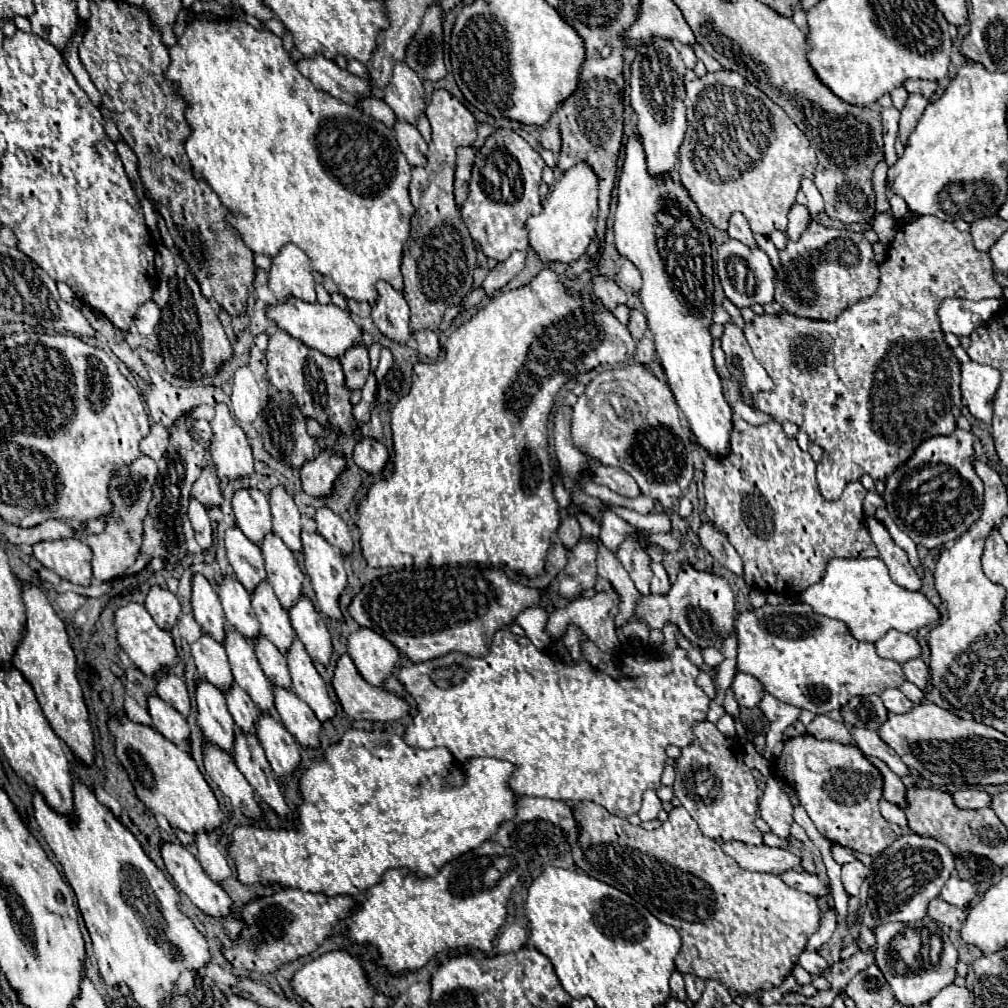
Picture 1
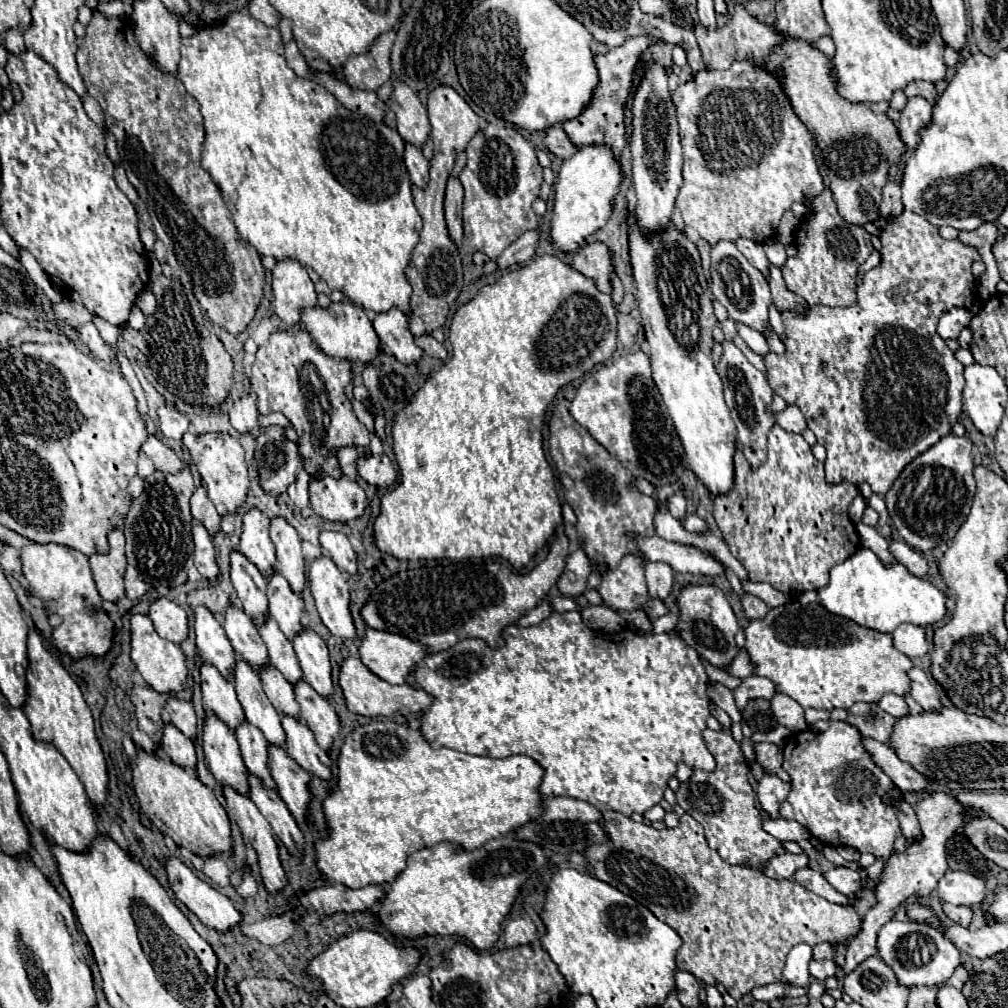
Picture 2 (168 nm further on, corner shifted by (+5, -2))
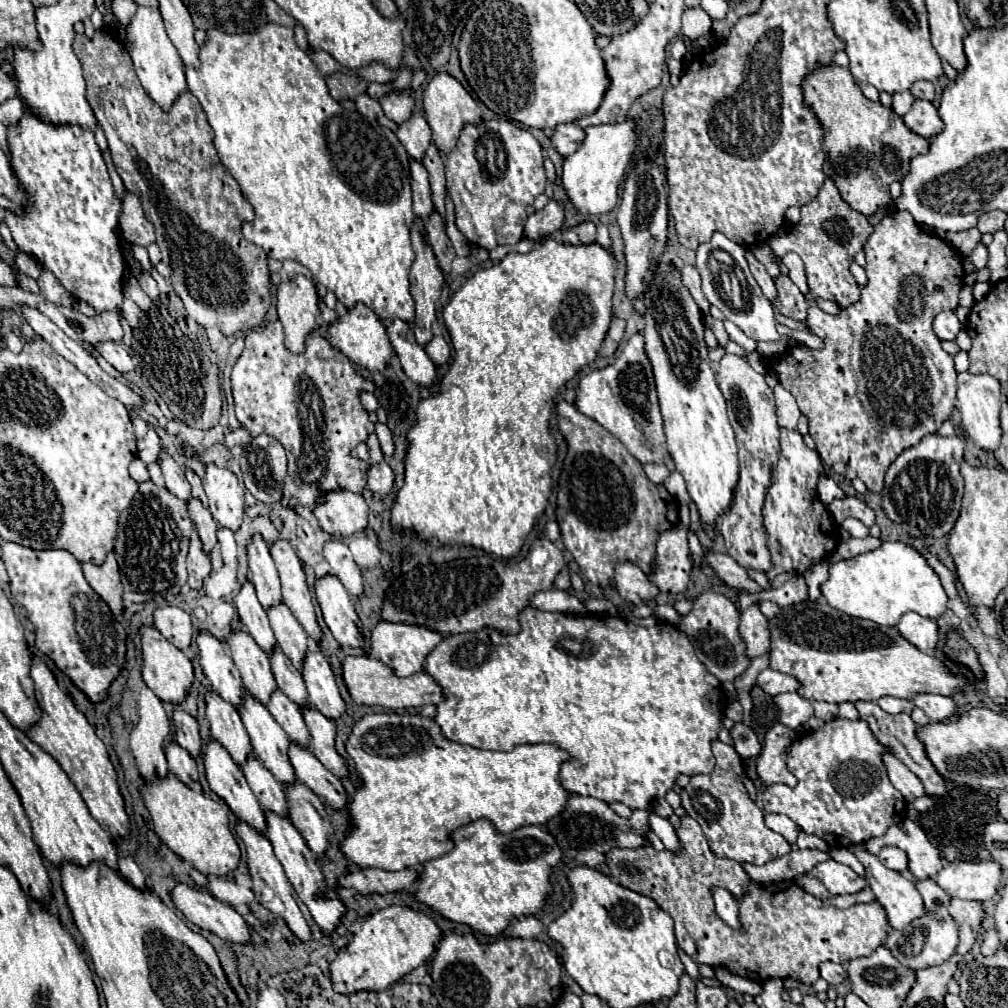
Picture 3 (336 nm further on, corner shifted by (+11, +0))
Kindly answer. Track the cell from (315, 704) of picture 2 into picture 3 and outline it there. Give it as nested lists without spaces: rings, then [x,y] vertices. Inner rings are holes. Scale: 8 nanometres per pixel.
[[[302,706],[302,716],[304,722],[310,730],[312,742],[308,746],[310,752],[314,752],[314,756],[330,770],[334,772],[338,778],[346,776],[346,762],[338,756],[336,748],[334,748],[334,738],[336,738],[336,726],[330,718],[326,718],[322,712],[318,712],[314,706]]]

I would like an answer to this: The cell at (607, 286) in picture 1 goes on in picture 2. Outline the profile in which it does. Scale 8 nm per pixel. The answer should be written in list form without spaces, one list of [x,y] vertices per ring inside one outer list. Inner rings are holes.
[[[592,242],[582,246],[580,250],[574,252],[574,262],[572,266],[582,272],[584,276],[590,276],[598,290],[602,292],[612,292],[610,288],[610,272],[612,272],[612,264],[608,258],[608,248],[602,242]]]

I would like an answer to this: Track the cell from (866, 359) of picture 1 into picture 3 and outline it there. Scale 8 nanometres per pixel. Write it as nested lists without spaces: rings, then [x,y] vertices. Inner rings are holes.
[[[894,212],[884,216],[876,226],[874,232],[870,234],[868,242],[864,244],[866,250],[866,274],[868,274],[868,284],[862,286],[862,296],[856,304],[840,310],[838,316],[830,316],[826,312],[822,312],[816,304],[812,304],[808,308],[808,318],[806,318],[806,326],[812,334],[820,336],[824,340],[824,348],[822,350],[812,350],[804,344],[796,344],[792,348],[788,348],[778,360],[772,360],[770,368],[778,374],[780,384],[796,398],[800,412],[808,418],[808,426],[810,426],[810,436],[816,442],[816,450],[822,458],[822,462],[826,466],[830,466],[834,472],[842,474],[844,478],[860,478],[866,488],[870,492],[880,492],[884,486],[884,474],[888,470],[888,466],[908,448],[916,446],[922,436],[926,434],[934,434],[938,432],[938,428],[942,426],[944,420],[950,418],[950,412],[954,410],[954,402],[956,402],[956,368],[954,368],[954,358],[942,350],[940,346],[940,338],[934,334],[932,330],[932,322],[934,318],[942,312],[942,310],[956,310],[958,308],[958,294],[962,290],[962,278],[964,278],[964,268],[962,268],[962,258],[958,256],[958,252],[954,252],[944,240],[926,234],[912,218],[910,212]]]

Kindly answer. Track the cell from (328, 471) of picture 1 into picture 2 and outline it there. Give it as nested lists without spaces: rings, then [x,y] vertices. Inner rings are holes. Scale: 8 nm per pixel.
[[[312,478],[310,480],[310,504],[312,510],[330,522],[350,522],[364,514],[366,494],[364,490],[350,480],[342,478]]]

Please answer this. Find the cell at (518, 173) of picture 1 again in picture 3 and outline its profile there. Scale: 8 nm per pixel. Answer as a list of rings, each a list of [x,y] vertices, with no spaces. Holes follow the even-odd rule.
[[[488,120],[482,122],[480,126],[468,124],[464,126],[456,148],[446,156],[444,168],[446,168],[446,188],[456,206],[456,226],[468,238],[468,242],[484,250],[492,250],[504,244],[518,244],[522,238],[524,220],[528,216],[526,206],[532,204],[534,198],[544,192],[546,184],[546,174],[542,166],[542,148],[538,140],[530,132],[518,128],[508,120],[502,122]]]

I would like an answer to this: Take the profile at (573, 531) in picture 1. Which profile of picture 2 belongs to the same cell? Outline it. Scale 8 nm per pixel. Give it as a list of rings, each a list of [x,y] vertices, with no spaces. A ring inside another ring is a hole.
[[[560,534],[550,544],[548,556],[528,574],[514,574],[498,560],[462,560],[398,572],[378,584],[362,608],[362,618],[370,628],[408,636],[426,644],[430,652],[452,648],[466,638],[482,638],[490,648],[500,648],[504,642],[502,630],[516,624],[520,616],[540,604],[560,578],[568,554],[568,538],[566,534]]]

